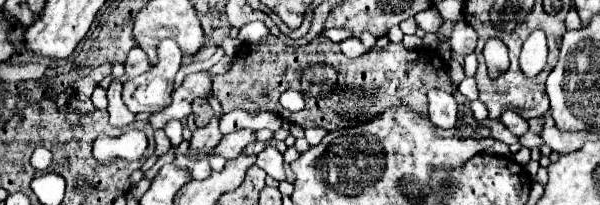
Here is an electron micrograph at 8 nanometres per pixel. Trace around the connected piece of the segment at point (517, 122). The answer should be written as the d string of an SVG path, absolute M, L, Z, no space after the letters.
M505 112L501 116L501 122L515 134L515 136L523 136L529 130L529 124L525 118L521 118L517 112Z

